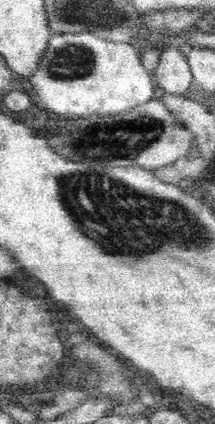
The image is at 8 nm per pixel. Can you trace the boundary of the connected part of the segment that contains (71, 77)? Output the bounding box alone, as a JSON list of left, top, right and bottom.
[27,33,158,118]

